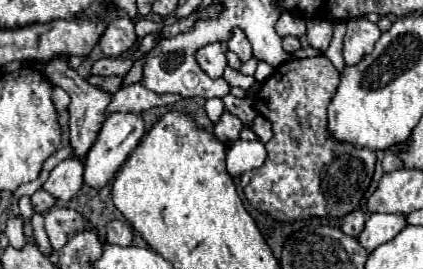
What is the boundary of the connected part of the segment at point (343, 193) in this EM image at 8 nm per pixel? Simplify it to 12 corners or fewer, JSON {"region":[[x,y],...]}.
{"region":[[293,58],[253,96],[269,156],[241,176],[275,220],[361,206],[375,152],[327,134],[341,82]]}

